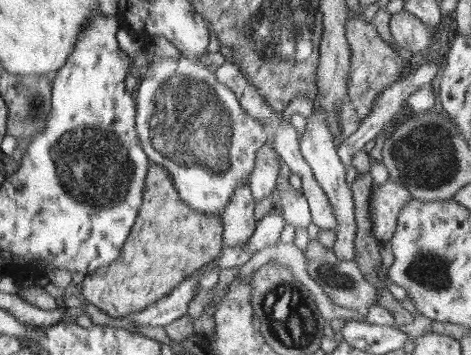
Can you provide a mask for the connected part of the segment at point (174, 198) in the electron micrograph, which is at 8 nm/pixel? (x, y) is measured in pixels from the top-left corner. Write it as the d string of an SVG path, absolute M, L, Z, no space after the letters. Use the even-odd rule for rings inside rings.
M150 163L145 179L143 200L120 257L110 265L101 267L93 273L88 273L81 282L82 295L88 303L92 303L112 318L125 318L132 313L143 311L146 307L174 291L180 283L192 276L202 266L216 260L224 246L223 231L222 215L203 214L188 207L179 198L179 193L175 189L168 170L161 165Z

